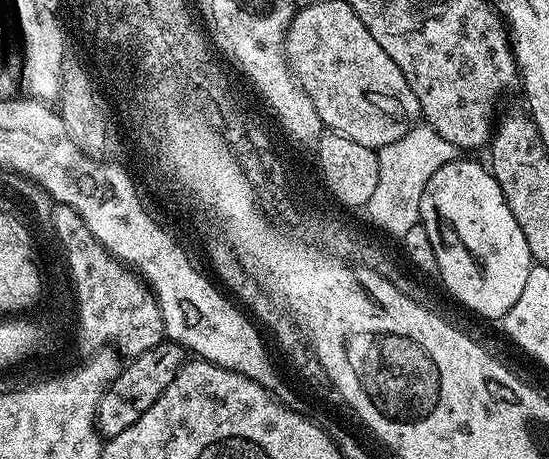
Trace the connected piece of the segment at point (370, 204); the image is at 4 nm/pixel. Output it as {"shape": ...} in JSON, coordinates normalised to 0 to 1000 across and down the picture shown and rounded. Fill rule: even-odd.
{"shape":[[[750,277],[734,298],[689,327],[690,364],[679,386],[676,429],[665,442],[668,464],[719,521],[732,521],[750,484],[741,475],[741,447],[754,449],[760,414],[772,403],[805,359],[831,349],[832,327],[825,312],[803,303],[796,285],[781,277]]]}

